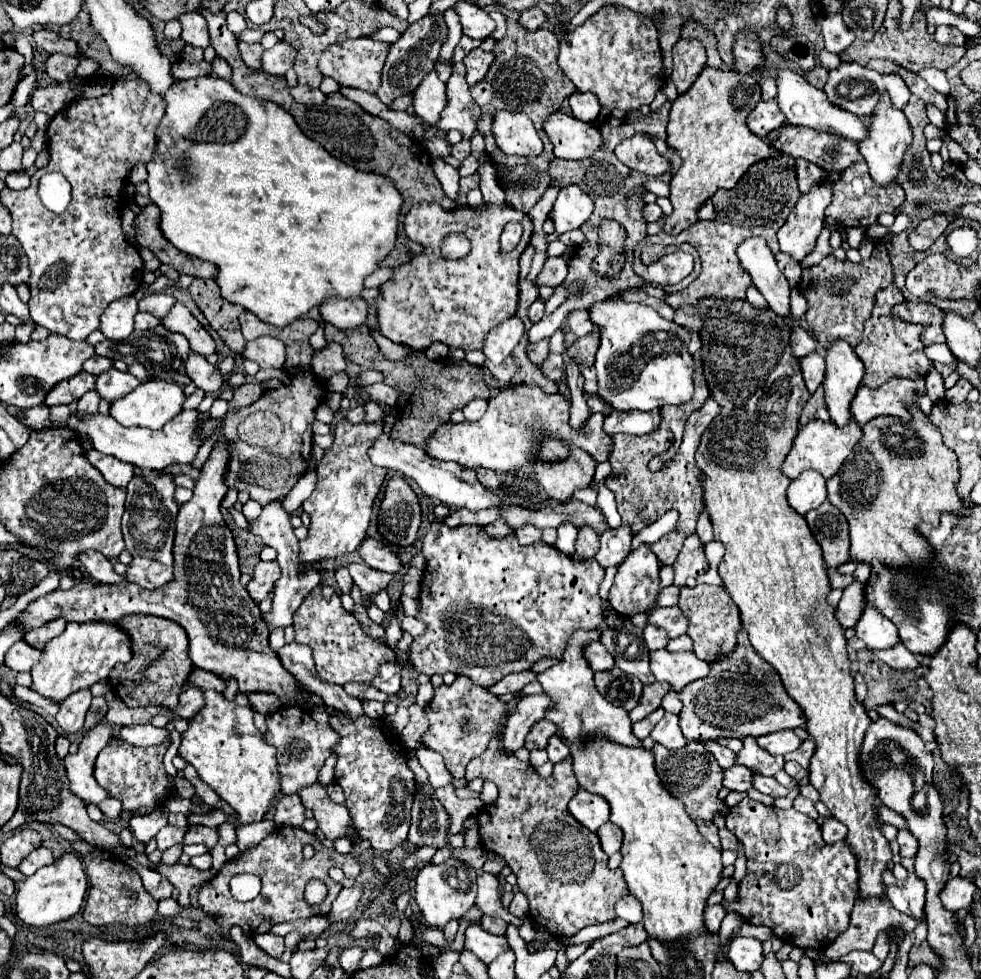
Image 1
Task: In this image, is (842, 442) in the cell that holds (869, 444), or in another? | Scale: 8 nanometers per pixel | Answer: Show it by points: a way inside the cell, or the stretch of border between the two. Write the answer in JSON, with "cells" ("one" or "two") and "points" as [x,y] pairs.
{"cells":"two","points":[[826,479],[835,476],[839,468],[845,463],[847,456],[853,452],[853,448],[856,447],[857,442],[862,436],[861,427]]}

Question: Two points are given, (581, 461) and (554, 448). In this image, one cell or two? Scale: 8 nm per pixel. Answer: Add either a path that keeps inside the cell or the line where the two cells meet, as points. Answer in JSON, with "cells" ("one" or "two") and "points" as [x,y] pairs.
{"cells":"two","points":[[534,463],[536,463],[536,461],[542,461],[544,463],[556,463],[557,460],[564,460],[568,457],[571,448]]}

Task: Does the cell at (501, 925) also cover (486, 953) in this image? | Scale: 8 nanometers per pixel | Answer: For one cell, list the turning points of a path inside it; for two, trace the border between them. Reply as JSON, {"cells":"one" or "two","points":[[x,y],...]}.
{"cells":"two","points":[[480,925],[481,928],[483,928],[483,930],[486,930],[491,934],[496,934],[497,936],[505,935]]}

